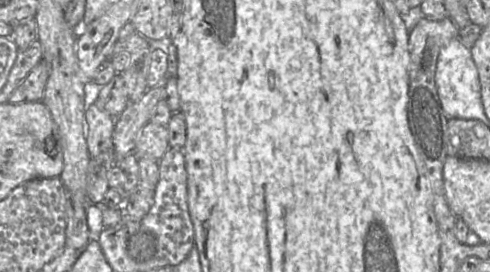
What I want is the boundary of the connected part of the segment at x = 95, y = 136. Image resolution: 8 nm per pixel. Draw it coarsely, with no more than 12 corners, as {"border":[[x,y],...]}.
{"border":[[95,103],[85,109],[91,158],[112,149],[115,119]]}

